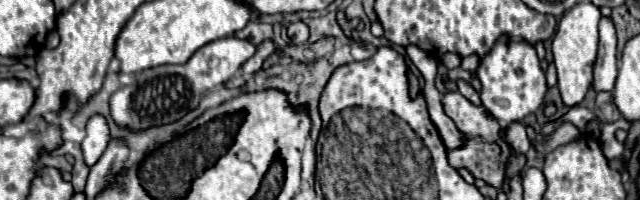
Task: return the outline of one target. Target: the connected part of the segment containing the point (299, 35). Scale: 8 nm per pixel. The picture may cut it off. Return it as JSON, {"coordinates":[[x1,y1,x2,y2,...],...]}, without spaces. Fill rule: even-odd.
{"coordinates":[[302,22,292,24,292,26,288,28,288,36,290,36,290,40,292,40,294,44,302,44,302,42,306,40,306,36,308,36,306,24,302,24]]}

